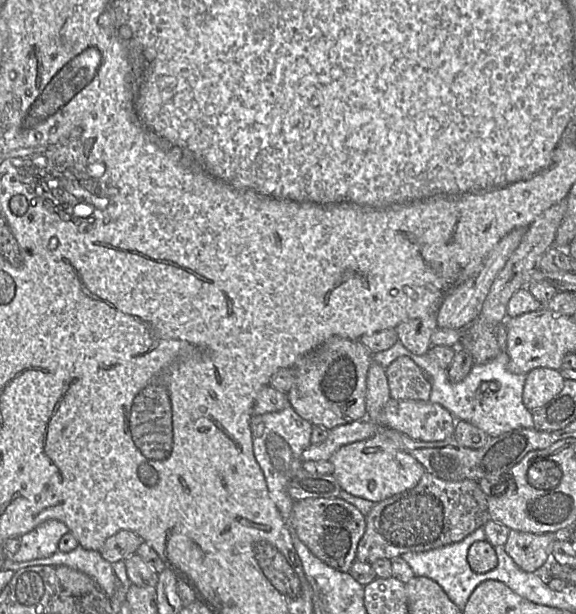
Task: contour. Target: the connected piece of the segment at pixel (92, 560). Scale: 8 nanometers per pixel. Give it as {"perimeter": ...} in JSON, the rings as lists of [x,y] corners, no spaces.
{"perimeter":[[[76,547],[70,552],[63,552],[59,549],[45,558],[36,559],[34,565],[65,565],[79,570],[97,583],[108,597],[111,597],[118,587],[118,577],[115,575],[112,564],[106,561],[100,551]]]}

